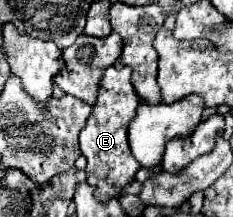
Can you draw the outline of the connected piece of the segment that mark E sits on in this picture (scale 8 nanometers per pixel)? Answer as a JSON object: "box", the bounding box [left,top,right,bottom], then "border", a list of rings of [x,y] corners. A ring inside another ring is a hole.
{"box":[79,65,141,201],"border":[[[113,65],[105,67],[93,113],[89,115],[83,131],[79,133],[81,153],[87,157],[87,183],[91,183],[99,201],[107,201],[107,197],[117,197],[121,189],[133,181],[133,175],[141,167],[127,145],[127,127],[137,115],[137,107],[139,95],[131,85],[131,69],[115,69]]]}

